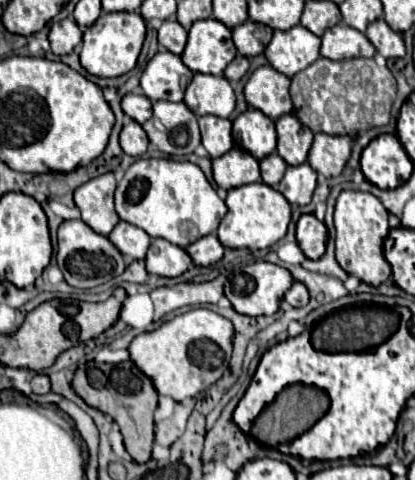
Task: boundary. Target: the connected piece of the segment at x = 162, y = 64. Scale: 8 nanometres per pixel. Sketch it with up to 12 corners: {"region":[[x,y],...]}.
{"region":[[158,52],[140,78],[144,94],[182,102],[192,72],[172,52]]}

